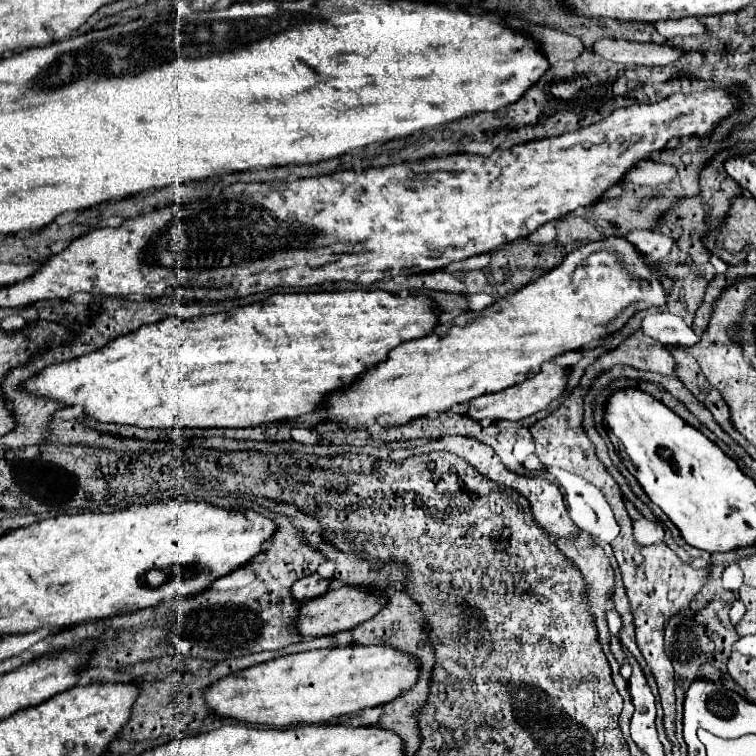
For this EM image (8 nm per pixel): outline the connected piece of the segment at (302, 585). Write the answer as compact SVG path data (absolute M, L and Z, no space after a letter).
M313 573L313 575L303 577L297 583L293 583L291 597L299 603L305 603L313 597L319 597L319 595L327 593L327 585L329 585L329 579L323 579L319 573Z

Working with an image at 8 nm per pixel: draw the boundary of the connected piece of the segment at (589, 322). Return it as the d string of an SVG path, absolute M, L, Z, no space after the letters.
M623 237L593 241L571 251L563 263L553 267L547 275L527 283L507 297L497 299L483 311L461 313L425 337L403 341L389 353L387 361L373 365L373 369L369 369L361 381L353 381L353 387L333 393L321 411L327 413L325 421L341 431L369 429L373 425L383 429L401 427L429 413L447 411L455 403L469 403L479 395L499 393L501 389L517 385L535 375L539 365L551 361L555 355L575 351L597 339L605 339L609 333L619 331L627 319L641 309L665 305L665 297L665 287L661 285L659 277L651 273L629 241Z

